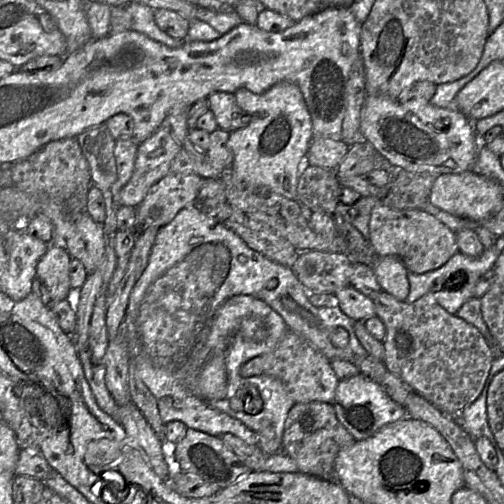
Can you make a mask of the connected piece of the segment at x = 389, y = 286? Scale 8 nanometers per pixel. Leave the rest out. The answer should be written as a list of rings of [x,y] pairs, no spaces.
[[[377,256],[372,268],[382,290],[399,301],[406,301],[410,292],[408,270],[398,257]]]

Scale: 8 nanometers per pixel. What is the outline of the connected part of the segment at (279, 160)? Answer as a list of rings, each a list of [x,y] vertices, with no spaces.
[[[279,82],[263,94],[254,94],[245,88],[238,89],[234,94],[239,107],[250,115],[250,122],[244,128],[230,133],[228,143],[234,161],[229,172],[239,181],[266,186],[287,199],[297,200],[300,173],[313,139],[311,115],[300,89],[293,83]]]

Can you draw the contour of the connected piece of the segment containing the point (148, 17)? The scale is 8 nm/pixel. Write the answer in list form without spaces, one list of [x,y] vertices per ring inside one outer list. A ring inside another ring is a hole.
[[[129,3],[127,11],[132,18],[132,29],[147,35],[149,38],[160,42],[171,48],[178,48],[184,45],[187,39],[177,39],[162,31],[156,24],[155,10],[141,3]]]

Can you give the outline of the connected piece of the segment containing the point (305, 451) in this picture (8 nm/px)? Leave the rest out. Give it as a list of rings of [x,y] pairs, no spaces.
[[[314,401],[295,404],[292,407],[285,422],[280,451],[295,461],[301,473],[339,483],[335,459],[341,450],[351,447],[355,442],[356,439],[337,418],[334,405]]]

